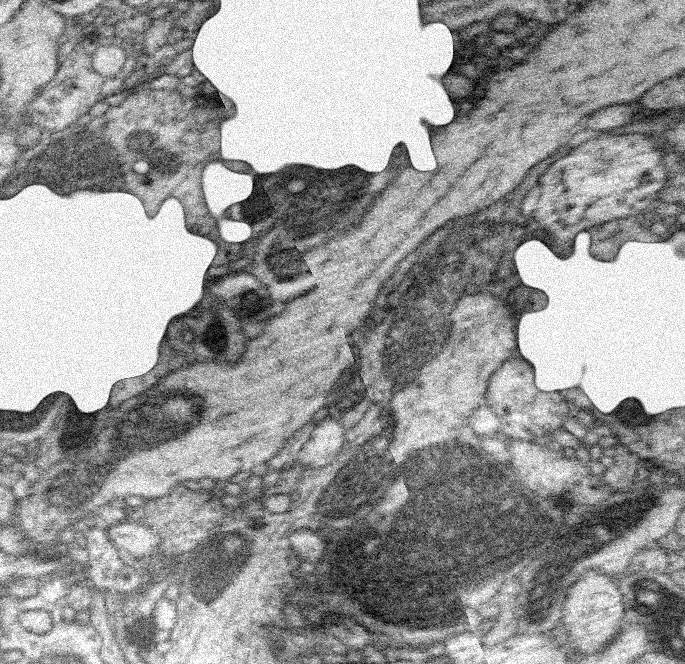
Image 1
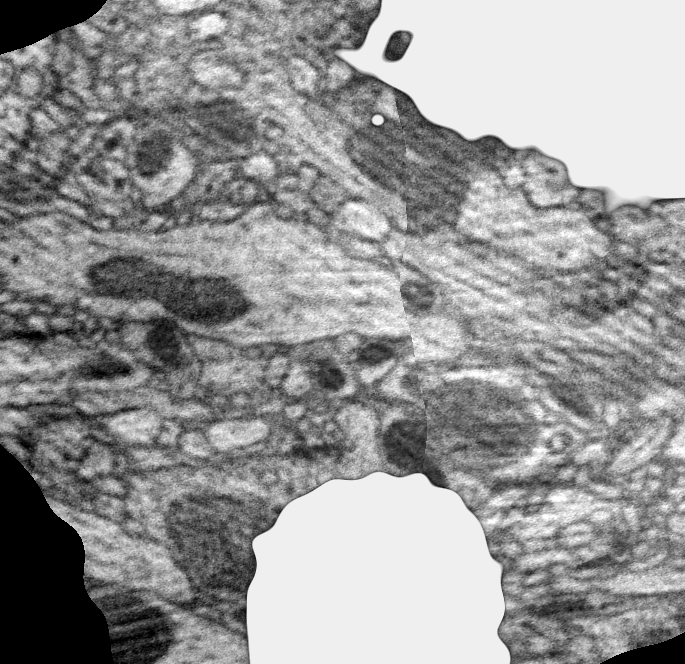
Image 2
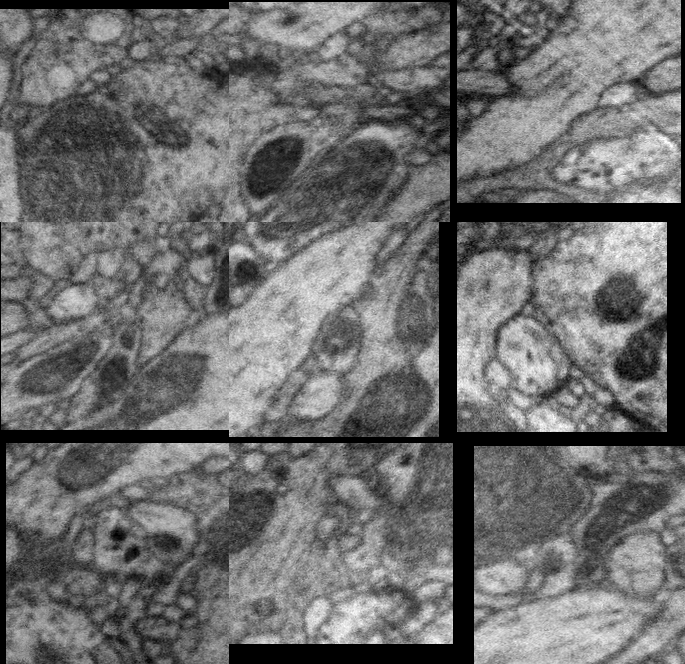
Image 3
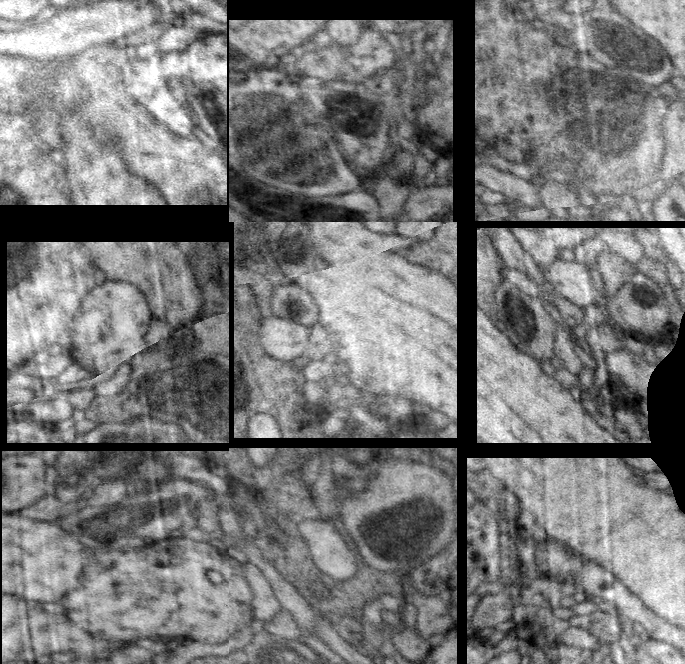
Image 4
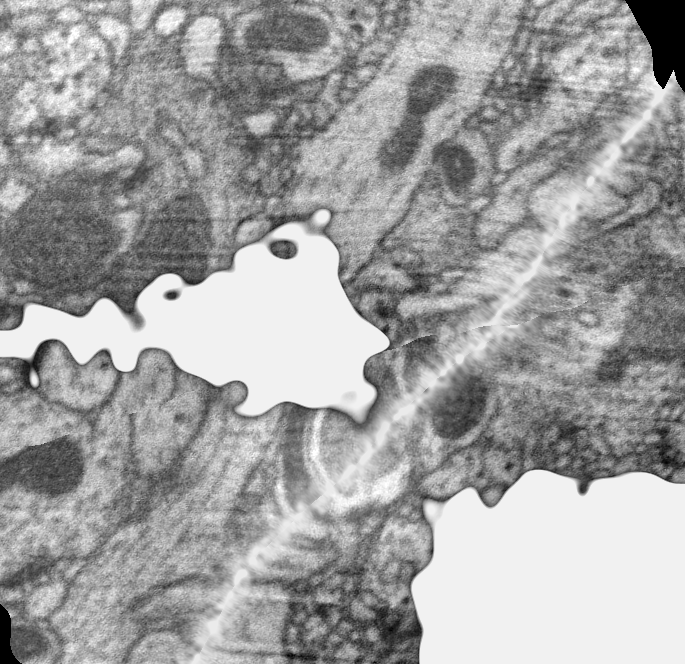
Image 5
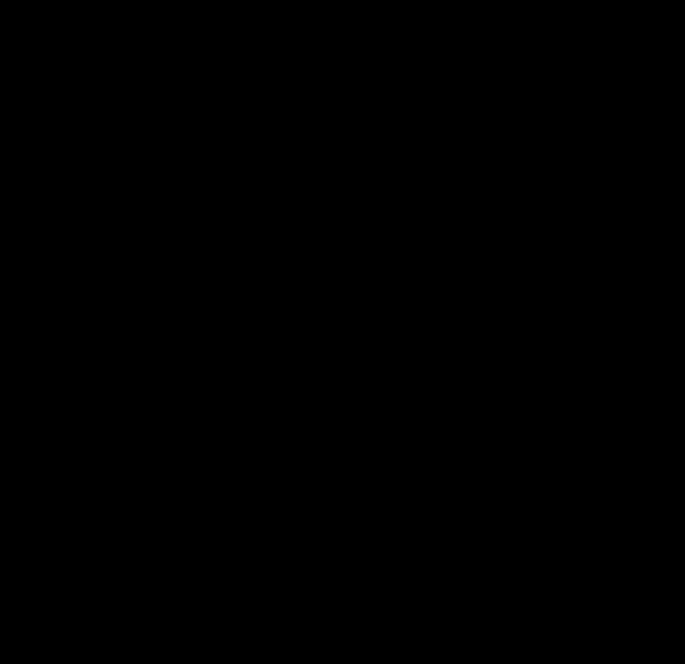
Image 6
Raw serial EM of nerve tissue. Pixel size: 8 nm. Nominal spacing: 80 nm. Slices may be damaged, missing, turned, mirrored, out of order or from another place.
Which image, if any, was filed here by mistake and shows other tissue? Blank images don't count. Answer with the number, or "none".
none

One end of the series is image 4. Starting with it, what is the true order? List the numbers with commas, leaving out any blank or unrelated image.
4, 5, 2, 3, 1

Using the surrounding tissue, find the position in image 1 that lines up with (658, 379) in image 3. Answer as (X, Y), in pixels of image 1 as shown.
(666, 427)

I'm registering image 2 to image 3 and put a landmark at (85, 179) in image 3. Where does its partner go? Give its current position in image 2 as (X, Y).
(237, 535)

